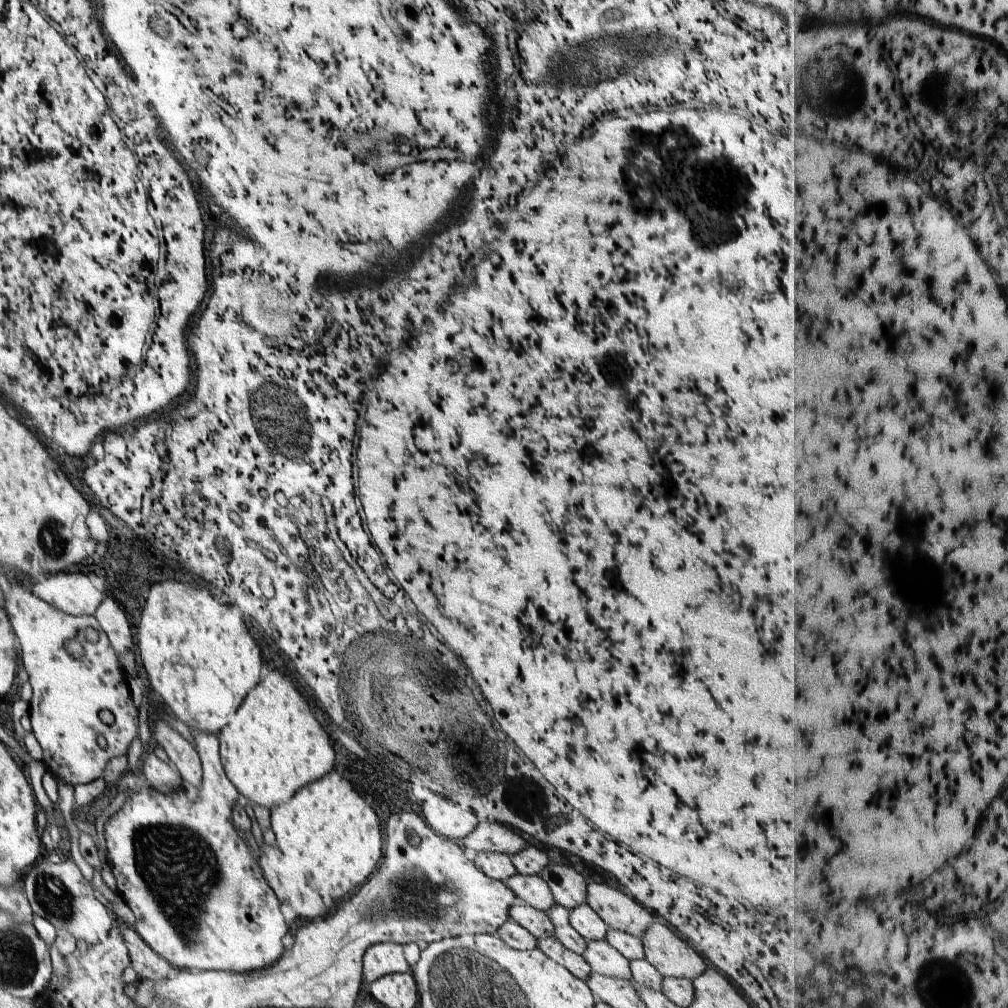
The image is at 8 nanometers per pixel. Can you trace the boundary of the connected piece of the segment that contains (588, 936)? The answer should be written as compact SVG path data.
M583 905L569 909L569 921L572 928L587 941L599 941L607 936L609 926L590 908L590 905Z

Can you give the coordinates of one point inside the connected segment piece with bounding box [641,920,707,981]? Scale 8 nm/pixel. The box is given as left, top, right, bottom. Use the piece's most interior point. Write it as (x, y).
(664, 949)

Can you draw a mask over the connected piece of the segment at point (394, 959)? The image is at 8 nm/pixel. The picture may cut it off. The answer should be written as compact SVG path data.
M393 942L376 943L369 946L363 956L363 975L365 980L372 982L381 976L392 973L411 972L402 951L402 945Z

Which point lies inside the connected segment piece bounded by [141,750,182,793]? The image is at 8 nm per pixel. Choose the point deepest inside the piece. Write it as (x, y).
(161, 776)

